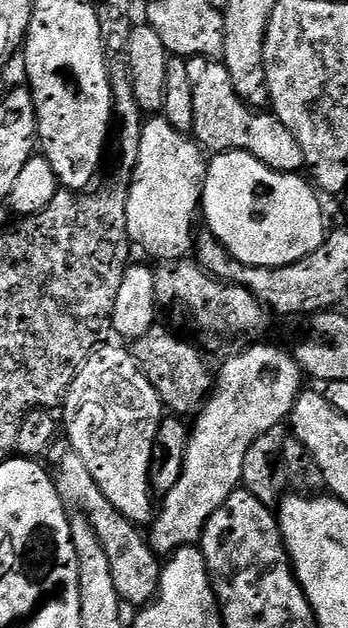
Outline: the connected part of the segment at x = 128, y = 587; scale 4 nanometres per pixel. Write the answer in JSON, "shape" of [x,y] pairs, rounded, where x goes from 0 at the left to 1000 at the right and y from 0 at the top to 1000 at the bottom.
{"shape":[[[155,705],[141,710],[135,734],[147,742],[147,758],[164,787],[178,798],[224,804],[230,815],[273,839],[273,852],[284,852],[284,865],[296,865],[296,877],[307,881],[307,896],[319,900],[319,922],[330,922],[330,941],[342,941],[351,959],[362,965],[414,967],[451,947],[463,927],[466,895],[422,866],[414,847],[382,831],[368,830],[330,807],[319,807],[319,795],[284,782],[273,763],[261,763],[261,750],[250,750],[250,737],[227,731],[227,725],[195,705]]]}

